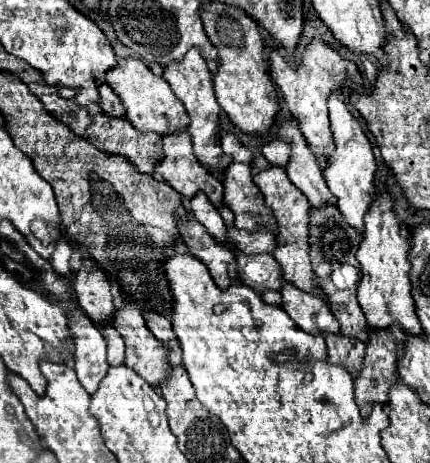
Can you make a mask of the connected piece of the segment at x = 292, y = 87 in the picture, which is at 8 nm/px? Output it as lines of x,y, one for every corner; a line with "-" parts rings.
313,37
307,43
303,57
297,63
297,67
291,67
289,61
279,55
277,47
271,49
269,63
271,63
271,77
277,83
277,87
281,89
285,103
287,103
291,115
297,119
303,137
307,139
307,143
311,145
311,149
317,157
325,157
327,153
333,151
333,133
331,133
331,127
329,127
327,97
329,97
331,91
341,89
343,85
355,87
355,85
363,83
357,65
353,61
343,59
339,49
333,49
331,45
327,45
325,41
321,41
317,37

